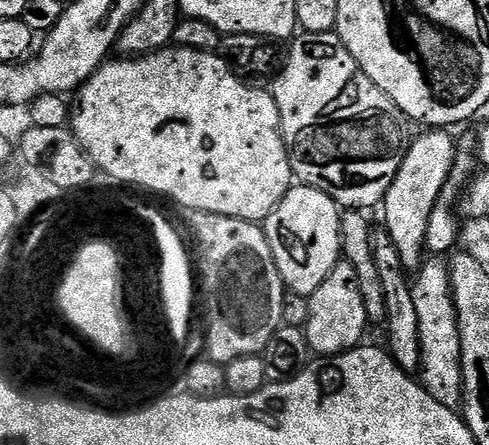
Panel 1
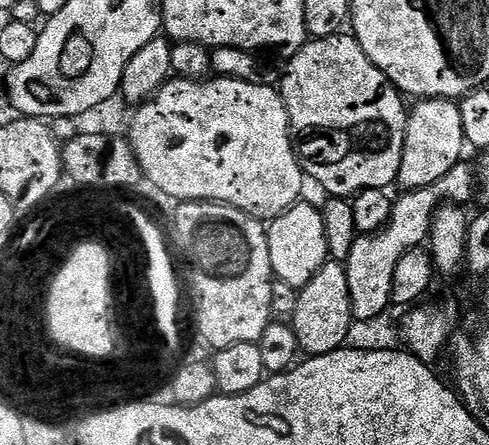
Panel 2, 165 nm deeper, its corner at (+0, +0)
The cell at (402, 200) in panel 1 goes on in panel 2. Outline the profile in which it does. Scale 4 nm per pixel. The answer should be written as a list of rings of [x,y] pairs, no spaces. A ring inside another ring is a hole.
[[[420,100],[417,103],[417,108],[414,107],[408,113],[408,125],[406,126],[406,142],[402,150],[402,162],[400,163],[400,175],[398,177],[398,184],[401,189],[411,190],[413,188],[425,188],[434,182],[438,182],[438,178],[446,178],[446,174],[450,174],[450,170],[454,170],[456,164],[461,163],[462,157],[460,156],[466,149],[466,141],[464,138],[464,131],[462,130],[462,114],[460,113],[459,103],[450,100]]]

